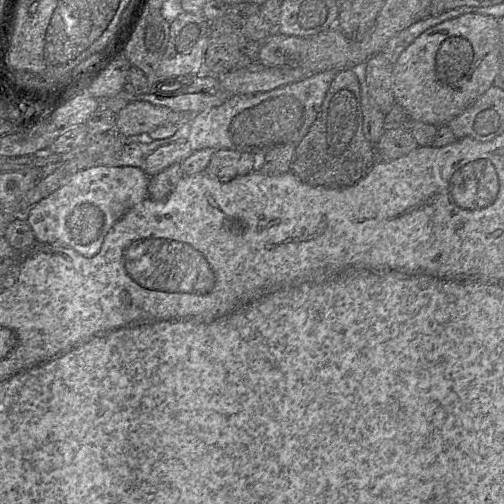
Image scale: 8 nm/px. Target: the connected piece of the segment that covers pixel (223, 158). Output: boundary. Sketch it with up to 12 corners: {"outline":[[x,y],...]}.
{"outline":[[214,150],[202,173],[227,182],[254,171],[254,156]]}

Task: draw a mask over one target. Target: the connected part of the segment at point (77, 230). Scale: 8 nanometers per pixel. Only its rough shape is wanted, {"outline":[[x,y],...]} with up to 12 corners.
{"outline":[[140,168],[80,170],[30,207],[36,241],[95,256],[148,198]]}

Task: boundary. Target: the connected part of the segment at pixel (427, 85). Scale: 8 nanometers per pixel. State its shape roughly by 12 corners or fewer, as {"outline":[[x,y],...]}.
{"outline":[[498,19],[437,24],[393,64],[393,94],[437,128],[500,69]]}

